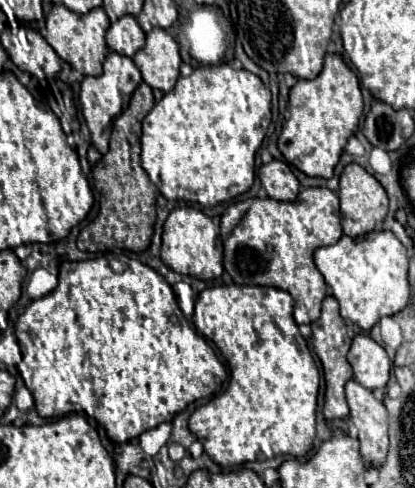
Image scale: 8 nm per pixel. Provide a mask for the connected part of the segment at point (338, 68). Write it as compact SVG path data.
M336 53L324 57L324 69L316 79L298 79L290 89L290 119L286 121L278 149L290 165L310 177L330 179L344 151L344 145L358 127L362 115L362 93L356 73Z

